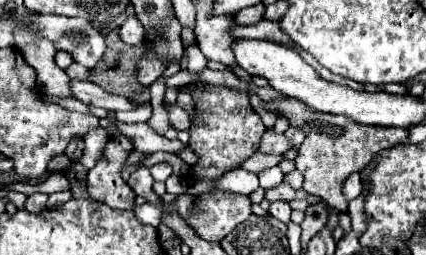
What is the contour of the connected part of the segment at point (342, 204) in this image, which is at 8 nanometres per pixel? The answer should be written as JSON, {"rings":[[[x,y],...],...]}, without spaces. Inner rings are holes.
{"rings":[[[283,97],[277,101],[265,101],[263,107],[271,113],[275,113],[279,119],[285,117],[291,127],[303,129],[305,141],[301,145],[301,153],[295,157],[295,169],[303,173],[303,189],[307,193],[313,193],[321,199],[325,199],[331,207],[347,211],[347,199],[341,193],[343,181],[353,173],[361,171],[367,161],[375,153],[379,153],[385,147],[395,147],[399,143],[405,143],[409,139],[407,129],[367,129],[367,125],[355,125],[355,121],[347,121],[347,117],[331,115],[331,113],[319,113],[315,109],[309,109],[305,103],[301,103],[295,97]]]}

